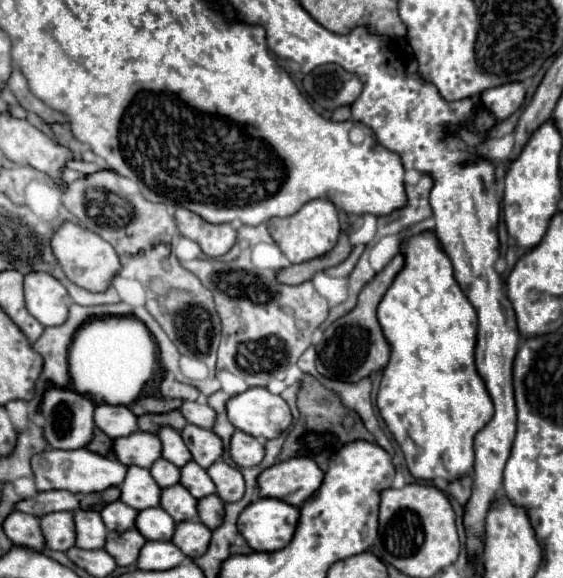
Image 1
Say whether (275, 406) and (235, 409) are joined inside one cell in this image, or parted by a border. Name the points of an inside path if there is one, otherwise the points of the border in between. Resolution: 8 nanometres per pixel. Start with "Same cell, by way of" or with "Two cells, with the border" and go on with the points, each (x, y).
Same cell, by way of (256, 408)

